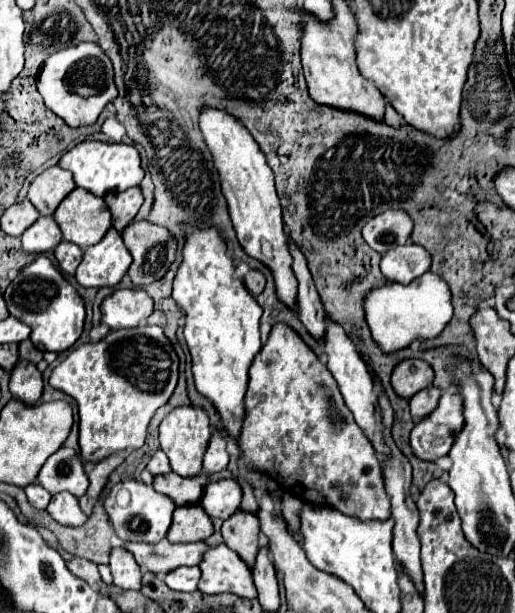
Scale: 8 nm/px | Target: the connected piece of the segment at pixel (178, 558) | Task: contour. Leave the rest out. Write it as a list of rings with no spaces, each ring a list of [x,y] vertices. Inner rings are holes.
[[[167,538],[157,544],[125,542],[123,546],[135,556],[143,572],[153,574],[169,574],[169,570],[175,570],[179,566],[197,566],[203,560],[203,554],[209,550],[209,544],[205,542],[173,546]]]

